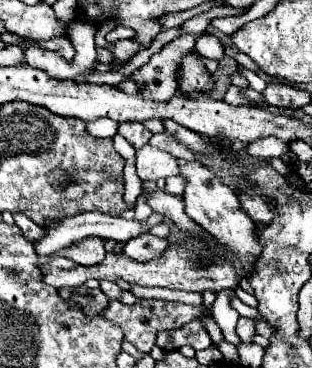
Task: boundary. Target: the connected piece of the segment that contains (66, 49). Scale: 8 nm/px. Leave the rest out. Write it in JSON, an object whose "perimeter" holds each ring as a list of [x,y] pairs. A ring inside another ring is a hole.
{"perimeter":[[[68,37],[52,39],[51,41],[37,41],[41,47],[59,53],[67,60],[73,59],[75,49]]]}

